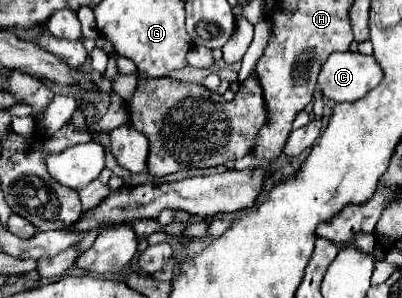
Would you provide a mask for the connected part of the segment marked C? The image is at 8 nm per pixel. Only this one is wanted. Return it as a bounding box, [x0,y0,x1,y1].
[319,52,383,102]

